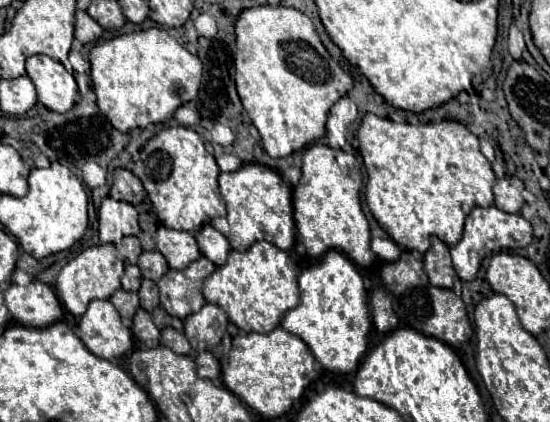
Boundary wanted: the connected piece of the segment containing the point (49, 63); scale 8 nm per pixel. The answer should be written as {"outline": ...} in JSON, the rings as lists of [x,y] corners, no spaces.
{"outline":[[[37,54],[27,60],[27,76],[37,88],[37,100],[53,112],[69,112],[75,104],[77,82],[65,66],[49,56]]]}

